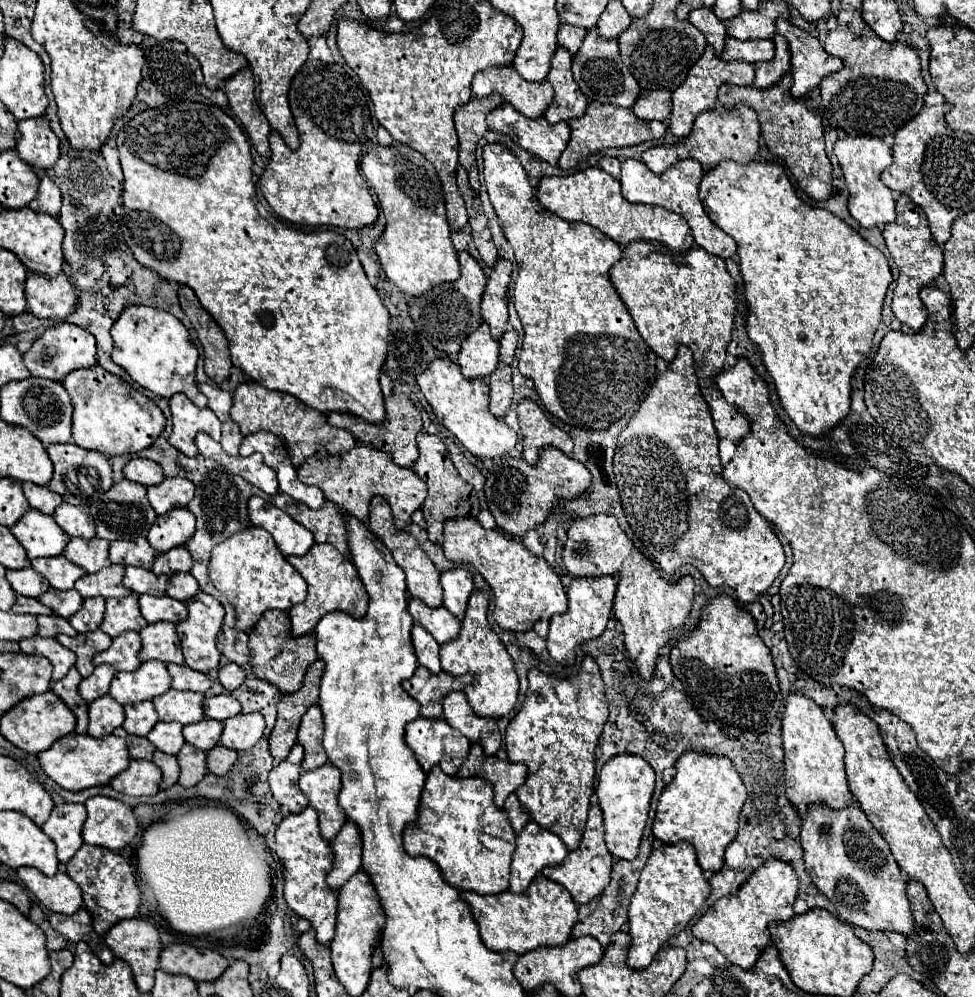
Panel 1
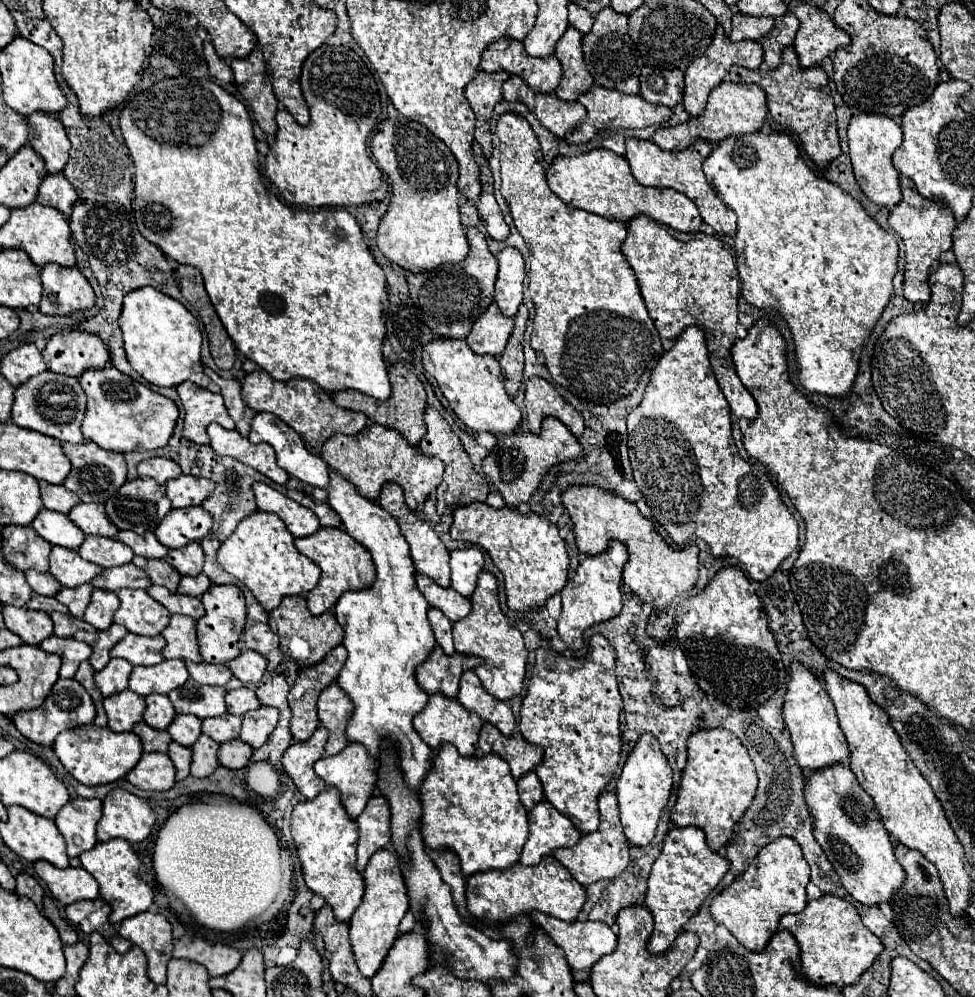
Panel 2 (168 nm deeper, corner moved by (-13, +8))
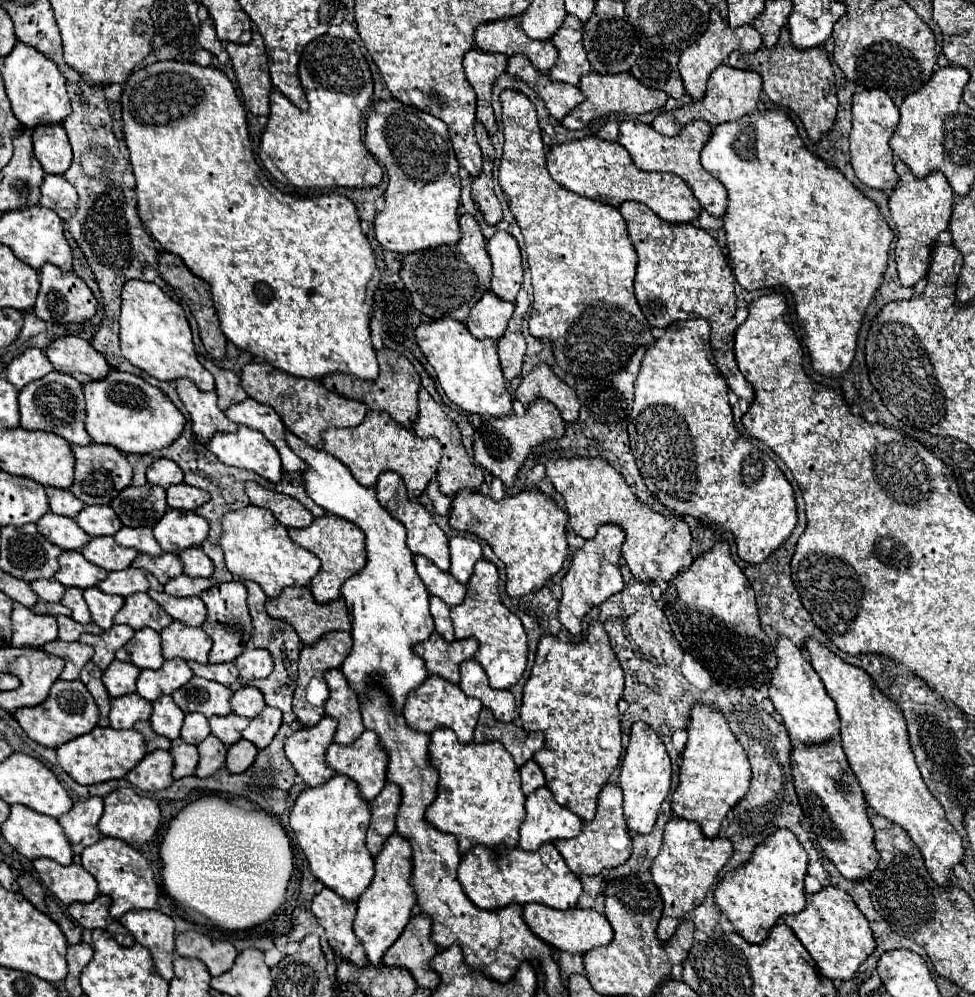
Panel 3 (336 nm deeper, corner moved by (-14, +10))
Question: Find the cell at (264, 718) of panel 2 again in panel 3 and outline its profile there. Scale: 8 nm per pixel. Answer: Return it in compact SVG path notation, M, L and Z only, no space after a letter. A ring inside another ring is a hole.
M265 707L255 719L251 719L249 727L243 731L243 739L251 741L257 749L265 749L281 727L281 711L275 707Z

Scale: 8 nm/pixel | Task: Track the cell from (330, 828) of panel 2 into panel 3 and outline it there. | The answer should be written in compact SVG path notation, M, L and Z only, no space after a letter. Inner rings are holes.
M333 775L319 787L303 789L289 813L289 819L295 839L303 849L313 875L347 901L357 901L375 875L373 855L365 843L371 809L361 797L357 783L345 775Z

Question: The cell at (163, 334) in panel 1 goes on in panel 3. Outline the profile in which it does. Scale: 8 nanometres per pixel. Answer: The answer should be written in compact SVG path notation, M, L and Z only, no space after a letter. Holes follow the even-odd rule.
M131 279L121 291L121 355L135 367L159 381L189 377L201 391L215 389L213 375L197 361L187 317L177 301L165 295L155 283Z

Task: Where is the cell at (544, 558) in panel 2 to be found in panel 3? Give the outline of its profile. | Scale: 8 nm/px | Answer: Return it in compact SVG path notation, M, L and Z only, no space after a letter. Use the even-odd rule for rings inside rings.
M461 489L453 497L449 513L449 525L453 529L485 539L493 553L505 563L509 597L539 591L561 569L569 549L565 541L565 523L567 513L539 489L527 489L519 495L503 497L501 501L495 501L479 491Z

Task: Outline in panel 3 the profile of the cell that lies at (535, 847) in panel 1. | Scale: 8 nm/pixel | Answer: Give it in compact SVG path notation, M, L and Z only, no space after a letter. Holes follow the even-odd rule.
M547 787L533 791L525 801L525 809L527 809L527 817L521 825L521 839L519 839L519 847L525 851L539 849L543 843L549 843L555 839L571 839L581 831L583 821L571 809L559 805Z

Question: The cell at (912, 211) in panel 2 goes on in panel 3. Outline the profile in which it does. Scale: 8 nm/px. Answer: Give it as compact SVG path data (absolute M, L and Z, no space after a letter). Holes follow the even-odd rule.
M895 163L895 171L899 175L897 185L891 191L889 197L889 209L891 217L897 225L897 243L895 243L895 263L899 271L899 281L905 287L913 287L919 279L927 275L929 263L931 263L931 247L937 243L937 237L941 231L949 227L951 207L953 207L953 189L947 183L943 173L929 173L927 177L919 179L911 173L911 169L903 163Z

